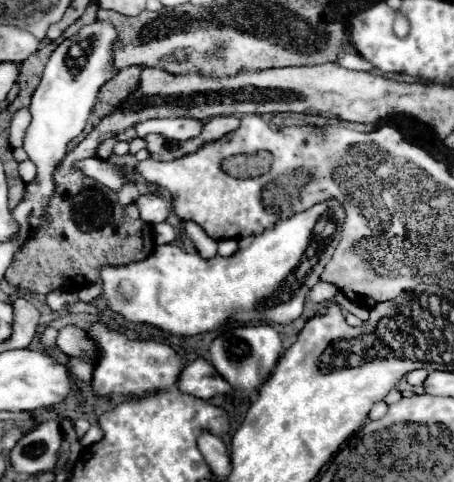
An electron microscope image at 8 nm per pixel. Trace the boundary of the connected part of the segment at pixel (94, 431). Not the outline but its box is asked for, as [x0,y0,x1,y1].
[80,424,102,447]

